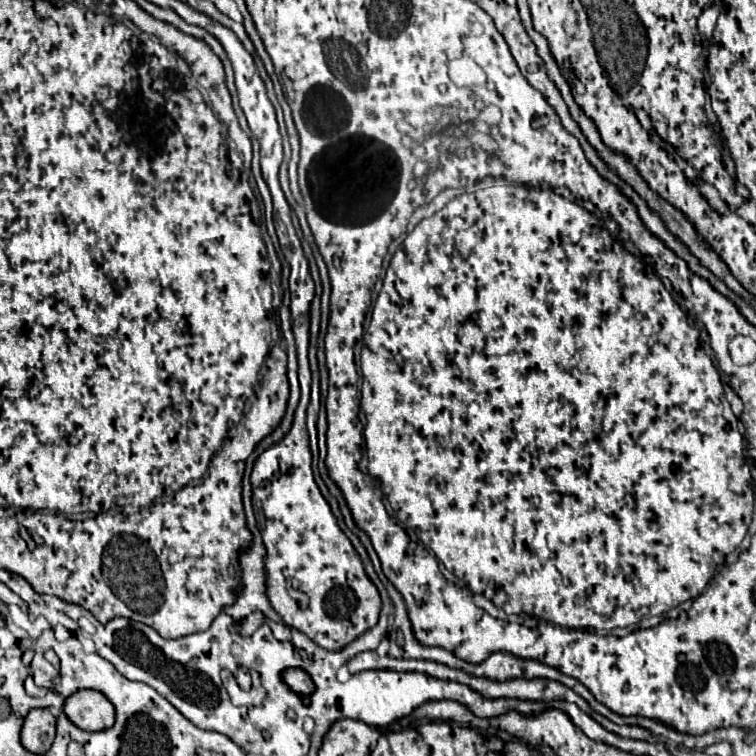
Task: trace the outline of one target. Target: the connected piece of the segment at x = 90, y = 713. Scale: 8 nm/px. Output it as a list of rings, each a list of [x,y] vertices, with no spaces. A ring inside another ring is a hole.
[[[81,689],[65,701],[65,715],[83,731],[103,731],[115,723],[113,703],[99,691]]]

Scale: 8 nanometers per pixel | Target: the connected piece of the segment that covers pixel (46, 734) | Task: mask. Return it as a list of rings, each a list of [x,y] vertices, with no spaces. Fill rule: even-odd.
[[[31,709],[25,717],[21,743],[35,755],[45,755],[55,739],[55,717],[49,709]]]

